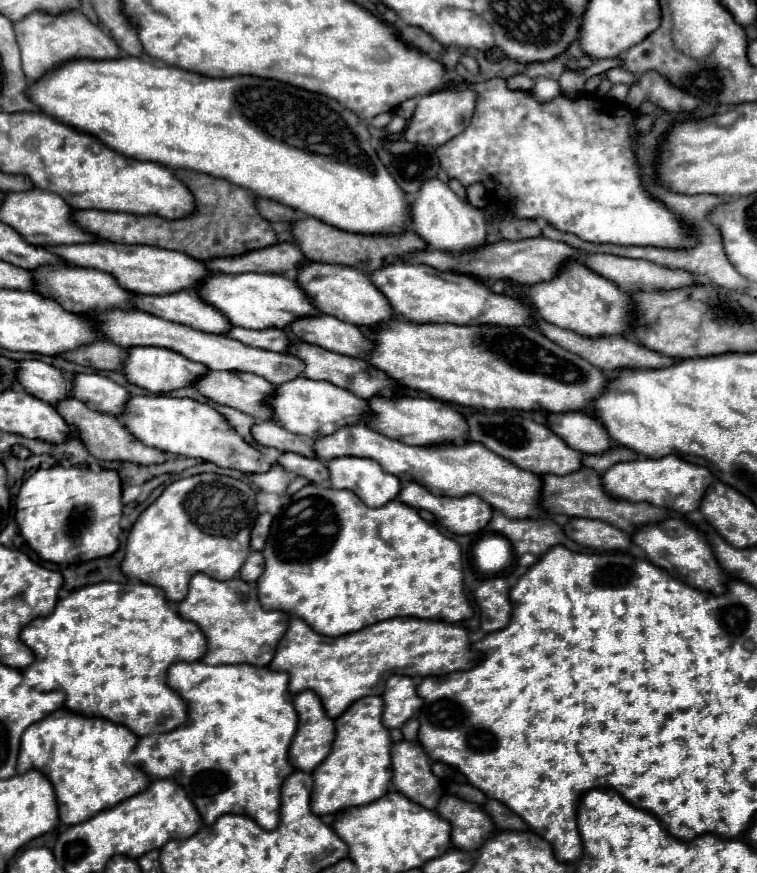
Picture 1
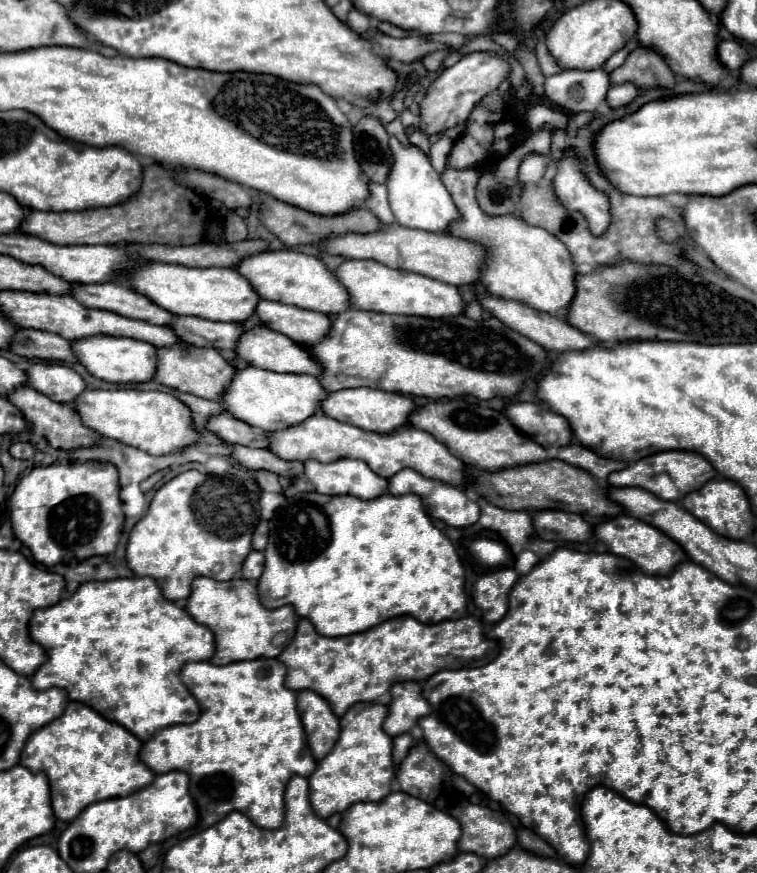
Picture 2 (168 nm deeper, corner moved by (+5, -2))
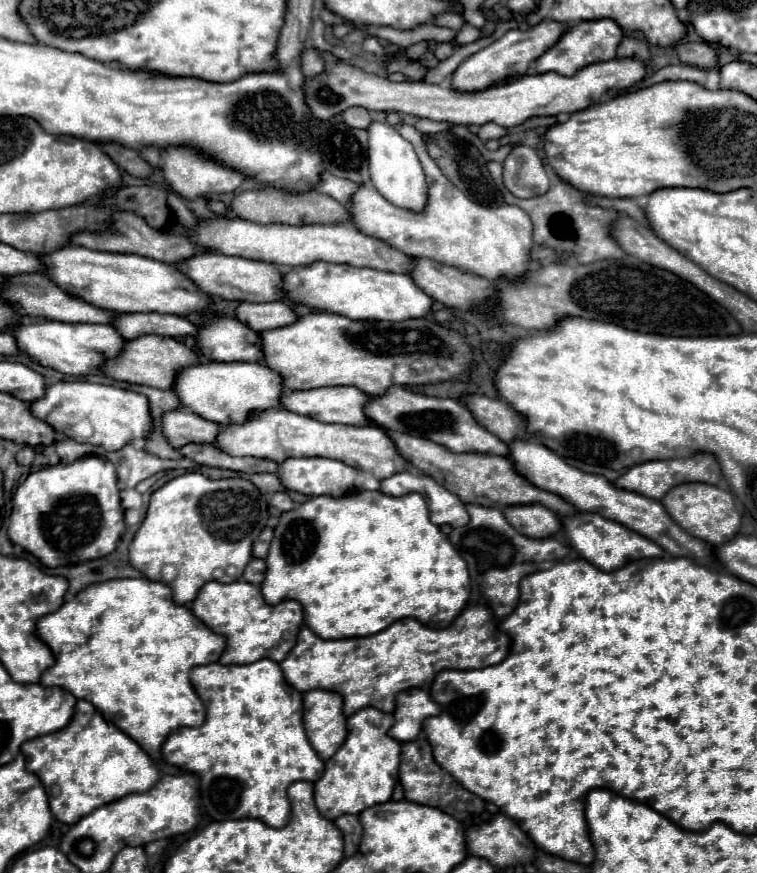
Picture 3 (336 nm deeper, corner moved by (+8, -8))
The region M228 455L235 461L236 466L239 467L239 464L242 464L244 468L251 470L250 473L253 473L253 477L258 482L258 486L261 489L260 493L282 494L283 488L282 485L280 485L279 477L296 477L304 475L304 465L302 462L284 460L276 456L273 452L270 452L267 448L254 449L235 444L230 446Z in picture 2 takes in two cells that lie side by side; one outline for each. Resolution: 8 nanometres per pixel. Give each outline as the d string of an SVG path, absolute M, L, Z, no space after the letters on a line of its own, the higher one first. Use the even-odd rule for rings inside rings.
M235 444L233 446L230 446L230 452L228 455L235 461L236 466L239 467L239 464L242 464L244 468L251 470L250 473L253 473L257 470L266 470L268 472L276 474L278 477L296 477L304 475L304 465L302 462L284 460L276 456L276 454L274 454L273 452L270 452L270 450L268 450L267 448L254 449Z
M257 470L253 472L253 477L258 482L258 486L261 492L267 492L271 494L282 494L283 488L280 485L279 477L272 472L266 470Z

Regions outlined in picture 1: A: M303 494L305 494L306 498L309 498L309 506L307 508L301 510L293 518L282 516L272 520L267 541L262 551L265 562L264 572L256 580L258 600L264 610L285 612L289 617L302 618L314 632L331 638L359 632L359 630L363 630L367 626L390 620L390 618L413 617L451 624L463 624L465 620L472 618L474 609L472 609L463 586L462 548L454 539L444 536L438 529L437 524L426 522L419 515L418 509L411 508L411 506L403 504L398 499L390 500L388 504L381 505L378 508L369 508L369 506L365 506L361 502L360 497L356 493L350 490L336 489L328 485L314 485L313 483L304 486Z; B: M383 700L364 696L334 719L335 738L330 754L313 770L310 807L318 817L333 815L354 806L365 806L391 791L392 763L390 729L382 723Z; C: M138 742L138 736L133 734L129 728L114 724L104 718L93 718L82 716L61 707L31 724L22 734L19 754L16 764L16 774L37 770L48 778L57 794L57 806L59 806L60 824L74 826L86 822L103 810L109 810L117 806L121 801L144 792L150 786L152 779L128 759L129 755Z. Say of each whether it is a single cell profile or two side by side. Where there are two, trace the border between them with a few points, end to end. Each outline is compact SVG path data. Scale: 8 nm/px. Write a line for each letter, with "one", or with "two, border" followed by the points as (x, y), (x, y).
A: one
B: one
C: one

